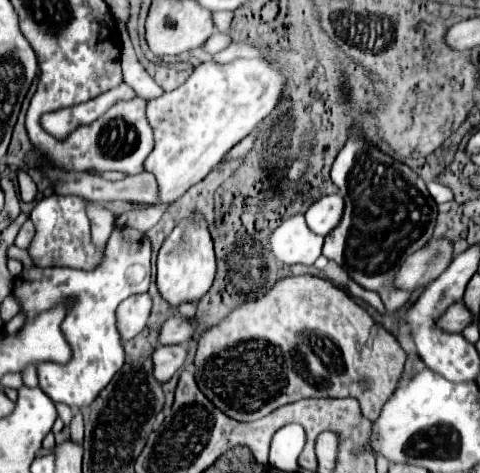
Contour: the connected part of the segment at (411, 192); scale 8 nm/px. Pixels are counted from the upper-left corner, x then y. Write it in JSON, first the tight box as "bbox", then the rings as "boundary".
{"bbox":[323,125,437,311],"boundary":[[[359,125],[351,127],[351,137],[333,163],[331,181],[345,199],[345,211],[341,223],[325,237],[323,255],[339,263],[365,289],[377,291],[387,311],[397,311],[407,303],[409,293],[395,287],[395,275],[401,263],[431,239],[435,227],[437,205],[425,181],[405,163],[369,145]]]}

